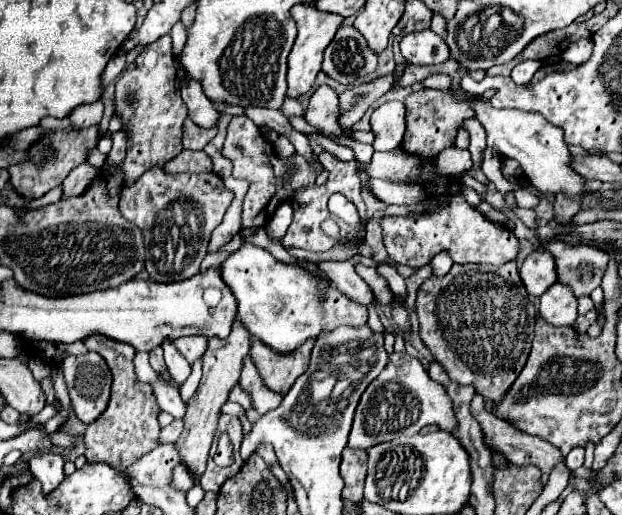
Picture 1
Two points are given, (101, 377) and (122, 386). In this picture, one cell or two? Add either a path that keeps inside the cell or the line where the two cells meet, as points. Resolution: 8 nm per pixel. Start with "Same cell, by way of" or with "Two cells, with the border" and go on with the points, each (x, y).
Two cells, with the border (87, 424), (92, 423), (107, 408), (112, 385), (112, 373), (105, 359), (99, 353), (88, 352)

